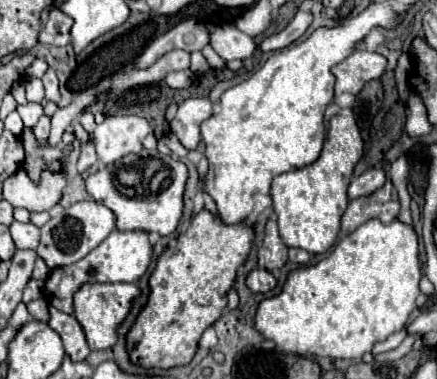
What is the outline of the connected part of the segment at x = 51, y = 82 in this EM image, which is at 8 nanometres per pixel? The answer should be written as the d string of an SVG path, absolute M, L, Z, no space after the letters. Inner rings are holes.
M52 68L46 70L46 74L42 76L42 82L44 82L44 88L46 88L46 100L58 102L60 100L60 94L58 94L58 78L56 78L56 72Z

